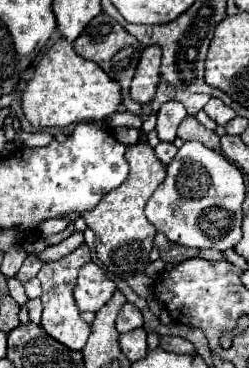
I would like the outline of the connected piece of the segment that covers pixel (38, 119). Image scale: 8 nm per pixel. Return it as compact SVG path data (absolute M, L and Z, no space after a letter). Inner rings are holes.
M56 39L36 63L34 75L20 93L20 105L28 123L36 129L68 127L80 121L102 121L118 109L120 85L114 83L96 63L74 53L70 41Z

